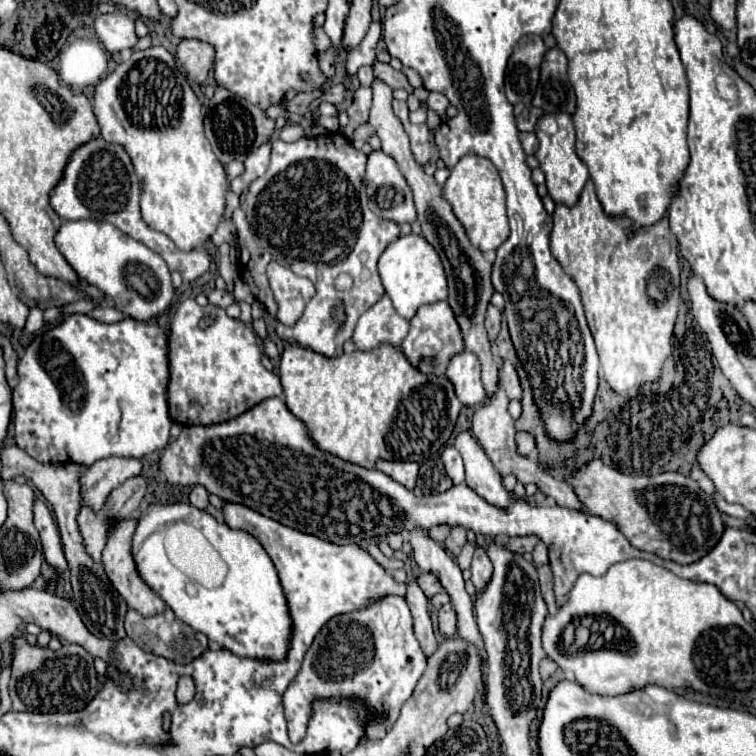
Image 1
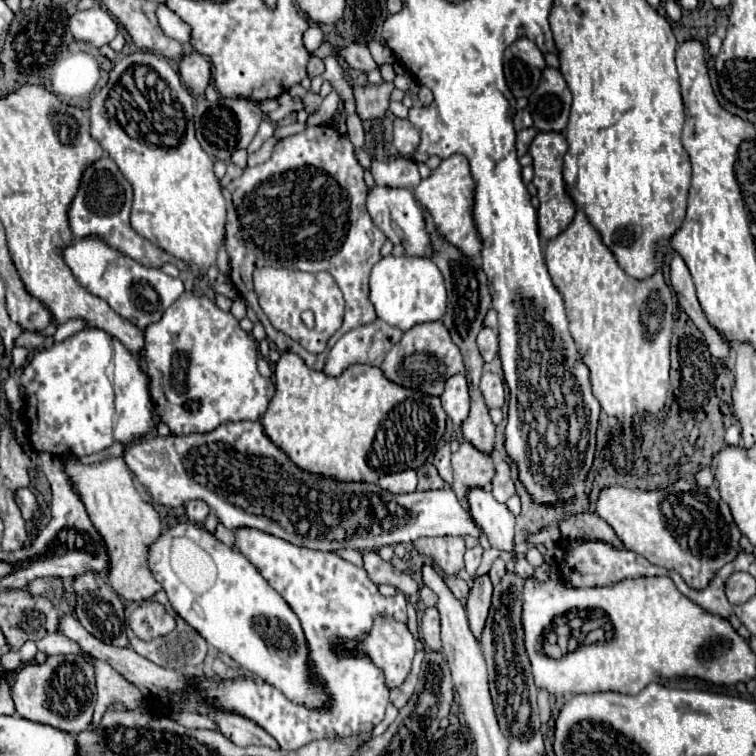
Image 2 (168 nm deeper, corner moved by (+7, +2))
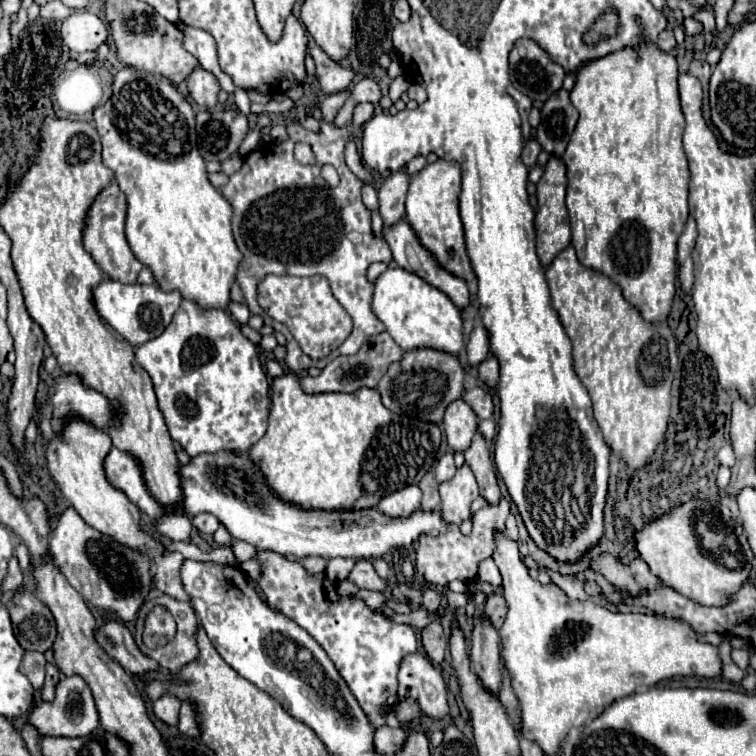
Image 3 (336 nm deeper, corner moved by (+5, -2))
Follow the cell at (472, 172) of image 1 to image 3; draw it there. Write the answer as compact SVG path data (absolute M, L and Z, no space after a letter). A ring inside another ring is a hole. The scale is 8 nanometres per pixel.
M436 160L428 164L418 174L410 176L410 188L406 196L406 220L414 228L420 242L436 256L438 264L448 272L466 280L470 290L476 290L476 274L472 272L472 264L466 254L464 244L464 228L458 210L458 196L462 188L460 164L452 160Z

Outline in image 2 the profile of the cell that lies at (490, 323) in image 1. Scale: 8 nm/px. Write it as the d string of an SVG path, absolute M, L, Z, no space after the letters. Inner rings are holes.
M482 328L478 334L478 346L484 362L492 362L494 356L498 354L498 334L492 328Z

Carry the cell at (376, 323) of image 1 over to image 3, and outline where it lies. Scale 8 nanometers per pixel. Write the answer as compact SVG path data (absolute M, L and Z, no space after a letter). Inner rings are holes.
M380 332L376 336L370 336L356 354L334 358L318 376L304 376L302 388L306 392L354 392L362 386L376 388L388 366L400 360L402 354L402 348L392 340L392 336L388 332Z

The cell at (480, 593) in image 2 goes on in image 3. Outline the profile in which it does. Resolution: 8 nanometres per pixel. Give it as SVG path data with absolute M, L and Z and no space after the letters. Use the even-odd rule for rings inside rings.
M484 614L476 616L474 630L472 630L472 644L470 644L470 658L472 668L482 680L482 684L490 692L498 692L500 686L500 636L498 630L484 620Z

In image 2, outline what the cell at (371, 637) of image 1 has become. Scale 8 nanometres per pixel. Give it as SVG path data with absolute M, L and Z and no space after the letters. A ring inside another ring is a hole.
M378 616L370 636L366 636L360 648L374 660L374 664L378 664L378 668L384 670L388 688L400 686L410 674L416 642L406 624L382 620L382 616Z

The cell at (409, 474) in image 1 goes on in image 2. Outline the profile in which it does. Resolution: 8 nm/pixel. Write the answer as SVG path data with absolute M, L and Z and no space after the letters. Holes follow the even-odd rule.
M406 470L406 472L398 472L398 474L390 474L384 476L378 486L382 490L388 490L390 494L406 494L406 492L414 492L416 490L416 472L414 470Z

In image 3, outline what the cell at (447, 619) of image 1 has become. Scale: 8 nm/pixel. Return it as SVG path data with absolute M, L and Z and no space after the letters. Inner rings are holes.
M432 622L430 626L426 626L426 628L422 630L422 644L424 644L426 656L428 656L434 664L440 664L440 662L444 660L448 642L446 642L446 634L444 634L440 622Z

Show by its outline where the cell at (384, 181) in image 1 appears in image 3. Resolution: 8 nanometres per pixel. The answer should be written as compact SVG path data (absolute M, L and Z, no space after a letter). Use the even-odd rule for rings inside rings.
M400 220L400 224L392 224L392 228L382 228L382 236L388 242L392 256L396 260L396 264L408 272L418 274L420 278L424 278L428 284L436 286L438 290L442 290L444 294L450 296L450 300L458 306L464 308L470 300L468 300L468 286L464 280L460 280L458 276L452 276L452 272L444 272L444 268L440 268L440 264L436 264L436 260L432 260L432 252L428 252L428 248L424 248L420 244L420 240L416 240L416 232L412 232L412 228L408 228L408 220Z

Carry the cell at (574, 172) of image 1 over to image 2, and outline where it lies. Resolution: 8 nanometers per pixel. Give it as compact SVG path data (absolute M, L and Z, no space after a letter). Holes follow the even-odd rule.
M538 132L534 138L534 144L530 146L530 154L534 158L534 186L538 188L538 230L544 240L556 238L562 230L568 228L576 214L574 202L568 198L566 188L564 188L564 178L562 178L562 160L568 150L568 142L560 132Z

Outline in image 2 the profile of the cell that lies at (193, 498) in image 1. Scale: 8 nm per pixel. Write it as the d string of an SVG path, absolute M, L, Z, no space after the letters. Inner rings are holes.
M190 500L186 504L186 516L194 524L204 524L208 512L210 512L210 508L208 508L208 504L202 504L202 500Z

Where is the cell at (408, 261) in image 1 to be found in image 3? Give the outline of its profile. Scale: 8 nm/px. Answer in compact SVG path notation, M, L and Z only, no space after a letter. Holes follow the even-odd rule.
M400 266L388 268L374 282L372 312L382 320L386 332L396 340L396 344L400 344L402 350L430 346L458 356L466 348L460 310L452 304L452 300L448 300L448 296L444 296L438 288L432 288L426 280L420 280L414 272Z

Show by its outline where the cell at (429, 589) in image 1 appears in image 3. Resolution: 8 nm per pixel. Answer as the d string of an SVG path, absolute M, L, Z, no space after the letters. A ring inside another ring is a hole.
M358 560L348 578L358 586L358 588L368 588L368 590L386 590L388 580L382 580L370 560Z

